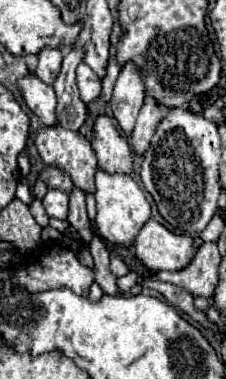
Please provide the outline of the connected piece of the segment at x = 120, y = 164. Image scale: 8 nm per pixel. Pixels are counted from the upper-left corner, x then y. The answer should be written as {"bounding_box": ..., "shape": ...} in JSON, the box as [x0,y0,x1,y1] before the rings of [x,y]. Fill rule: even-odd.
{"bounding_box":[92,115,134,175],"shape":[[[98,115],[92,125],[92,147],[98,157],[98,165],[106,173],[126,173],[130,175],[134,169],[132,149],[128,145],[128,137],[114,125],[114,119],[108,115]]]}

